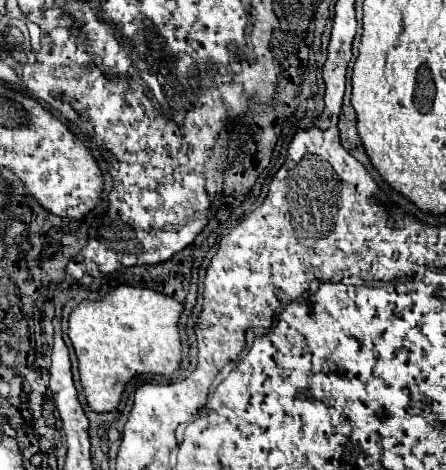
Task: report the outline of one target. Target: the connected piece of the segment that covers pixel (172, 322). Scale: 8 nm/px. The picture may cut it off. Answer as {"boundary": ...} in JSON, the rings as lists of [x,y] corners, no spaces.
{"boundary":[[[119,285],[109,291],[101,301],[83,301],[73,309],[69,317],[69,339],[79,361],[81,385],[85,389],[87,403],[93,411],[113,411],[119,405],[121,393],[131,377],[149,373],[171,375],[181,367],[181,337],[177,329],[181,311],[183,305],[173,297],[133,285]]]}

